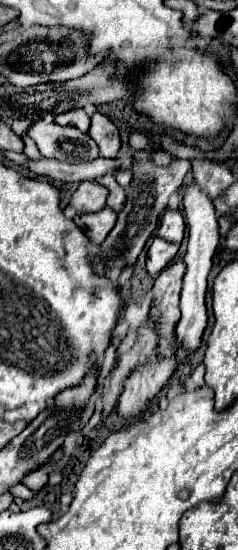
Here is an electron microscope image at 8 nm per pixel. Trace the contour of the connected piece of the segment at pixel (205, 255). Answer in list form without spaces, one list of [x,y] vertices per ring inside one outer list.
[[[190,183],[184,191],[184,217],[188,221],[188,251],[184,255],[184,263],[186,263],[186,273],[184,273],[184,285],[182,285],[182,295],[180,295],[180,309],[182,309],[182,317],[176,325],[176,335],[180,337],[180,341],[194,351],[196,347],[200,347],[202,341],[202,333],[206,327],[206,285],[208,285],[208,271],[212,265],[212,257],[216,253],[218,241],[220,241],[220,233],[218,233],[218,217],[214,211],[212,201],[208,199],[208,195],[198,189],[196,183]]]

